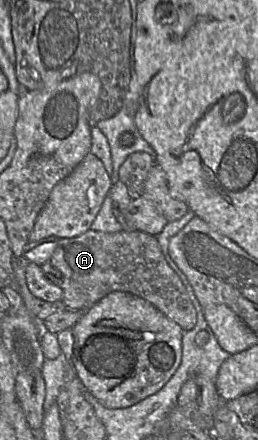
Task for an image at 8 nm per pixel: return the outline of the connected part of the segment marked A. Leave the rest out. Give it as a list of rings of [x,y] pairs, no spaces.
[[[90,229],[76,237],[50,236],[43,241],[57,243],[47,263],[62,273],[58,286],[63,290],[61,302],[65,306],[91,308],[107,294],[122,291],[147,300],[184,331],[195,326],[196,308],[182,281],[167,263],[154,235],[132,229],[115,233]]]

